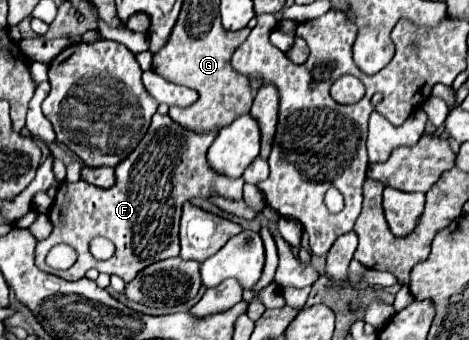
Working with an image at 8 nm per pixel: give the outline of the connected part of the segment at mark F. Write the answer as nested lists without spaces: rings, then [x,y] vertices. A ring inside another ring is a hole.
[[[154,114],[154,120],[142,142],[124,162],[116,166],[116,184],[110,190],[98,190],[96,186],[82,180],[64,184],[66,192],[60,192],[58,188],[54,206],[48,212],[52,234],[46,240],[38,242],[36,266],[70,282],[84,278],[86,270],[90,268],[96,268],[104,274],[116,274],[124,282],[132,282],[136,274],[146,266],[178,256],[178,222],[182,204],[186,200],[208,198],[210,194],[220,194],[224,198],[242,198],[244,180],[214,172],[206,160],[206,152],[216,134],[218,130],[198,134],[182,128],[168,116]],[[94,236],[106,236],[114,242],[116,252],[110,260],[90,260],[88,244]],[[60,242],[72,246],[78,252],[78,262],[68,270],[54,270],[44,262],[48,250]]]

